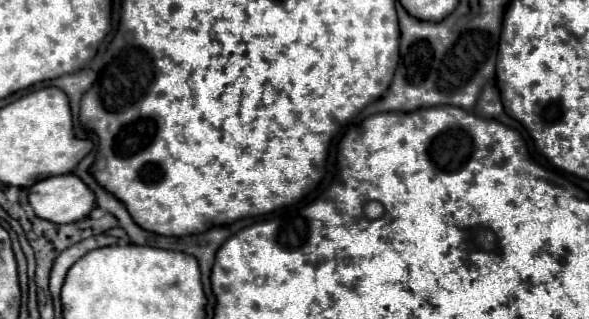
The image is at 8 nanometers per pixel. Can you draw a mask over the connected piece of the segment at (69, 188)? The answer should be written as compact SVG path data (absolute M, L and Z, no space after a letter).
M75 174L51 176L29 188L29 204L35 214L55 224L81 222L95 208L93 190Z

